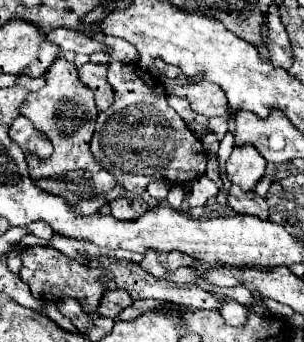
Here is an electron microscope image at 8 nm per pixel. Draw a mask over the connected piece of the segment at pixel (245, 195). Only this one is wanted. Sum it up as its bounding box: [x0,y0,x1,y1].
[229,185,269,219]

